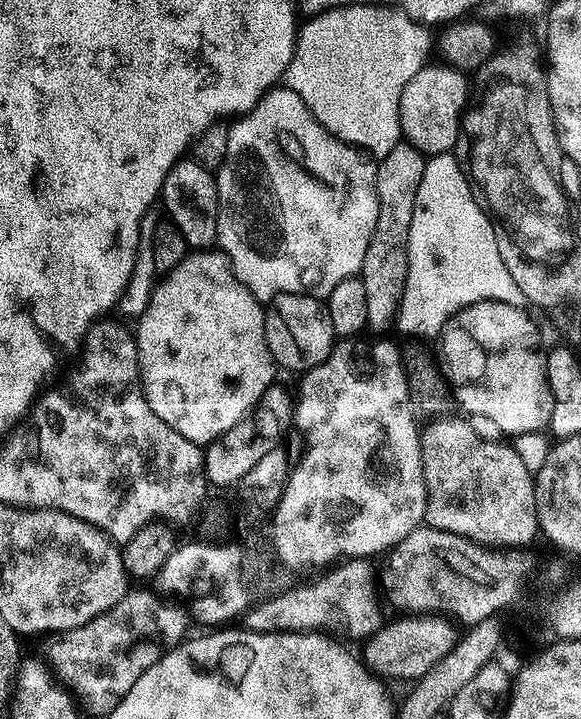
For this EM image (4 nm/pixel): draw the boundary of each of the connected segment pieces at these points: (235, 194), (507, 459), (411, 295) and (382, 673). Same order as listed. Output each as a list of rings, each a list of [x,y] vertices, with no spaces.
[[[277,86],[269,90],[249,112],[243,113],[239,118],[233,119],[229,127],[229,145],[226,156],[215,173],[216,185],[220,202],[216,213],[218,214],[218,241],[219,251],[228,255],[232,263],[234,274],[246,290],[254,294],[254,298],[261,302],[273,300],[280,292],[307,292],[317,298],[327,298],[330,290],[338,286],[338,282],[351,280],[357,275],[366,258],[366,246],[370,246],[370,238],[374,234],[374,226],[378,222],[378,194],[376,193],[376,166],[377,161],[369,158],[361,149],[353,148],[351,144],[340,140],[330,134],[314,118],[314,114],[287,86]]]
[[[445,414],[423,425],[422,470],[428,505],[424,524],[501,550],[520,550],[538,536],[536,481],[513,445],[483,440],[473,421]]]
[[[443,152],[425,159],[422,182],[418,185],[418,194],[414,198],[414,218],[410,218],[408,235],[408,277],[395,322],[397,329],[401,328],[406,335],[412,336],[408,338],[439,337],[444,325],[453,316],[483,300],[506,302],[515,308],[525,303],[522,290],[518,290],[514,278],[510,278],[510,270],[506,270],[506,262],[502,262],[502,254],[498,254],[497,225],[478,206],[465,169],[461,161],[459,164],[454,157],[452,152]]]
[[[404,614],[401,620],[392,620],[388,625],[377,627],[362,651],[362,659],[375,675],[388,680],[421,680],[429,670],[438,666],[450,650],[454,650],[458,639],[457,625],[443,614]]]

